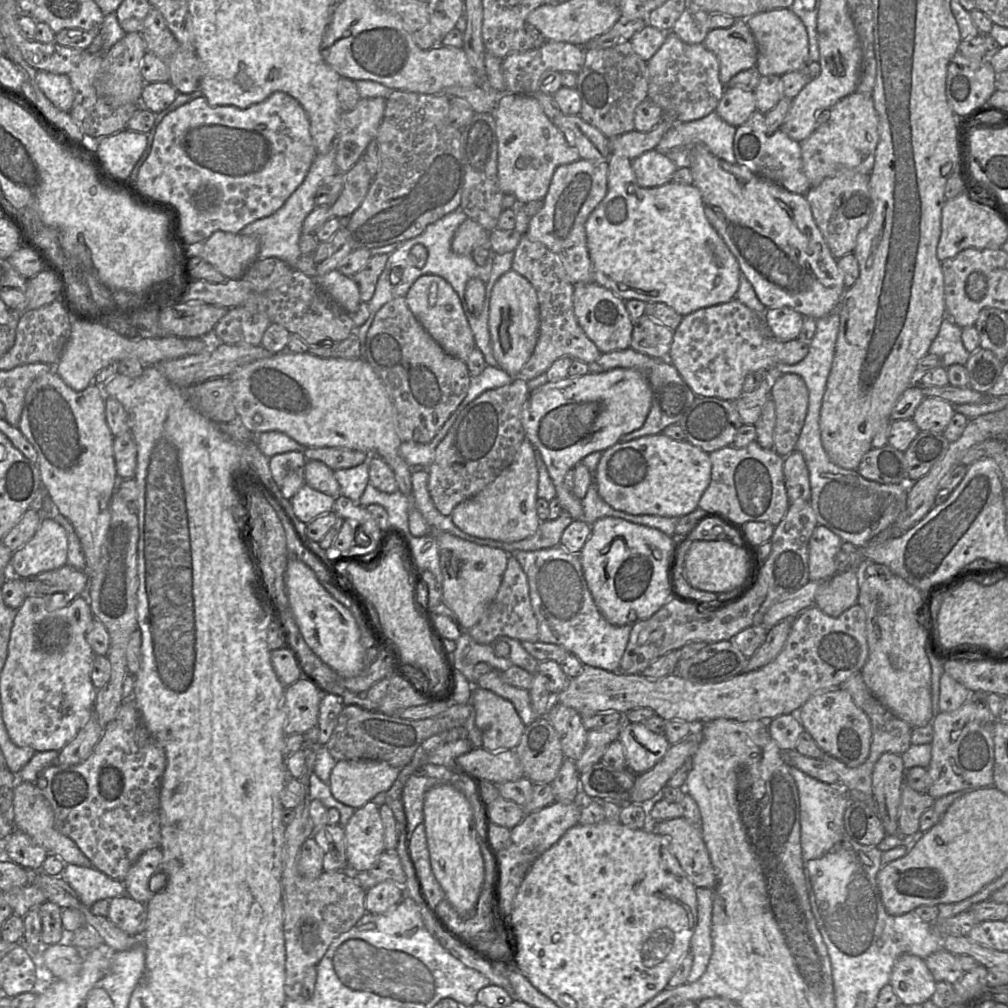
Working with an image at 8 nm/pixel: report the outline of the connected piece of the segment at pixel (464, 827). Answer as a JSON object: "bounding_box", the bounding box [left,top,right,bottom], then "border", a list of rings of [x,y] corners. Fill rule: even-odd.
{"bounding_box":[423,784,486,919],"border":[[[442,784],[426,793],[423,814],[432,871],[446,900],[462,918],[469,919],[474,915],[482,892],[486,859],[478,841],[473,807],[461,791]]]}

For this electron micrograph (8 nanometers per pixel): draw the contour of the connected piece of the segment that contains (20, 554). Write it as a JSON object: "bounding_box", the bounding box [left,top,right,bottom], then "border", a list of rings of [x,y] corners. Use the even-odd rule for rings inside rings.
{"bounding_box":[10,518,68,578],"border":[[[50,518],[42,519],[35,535],[13,552],[10,573],[28,578],[67,564],[68,537],[65,529]]]}

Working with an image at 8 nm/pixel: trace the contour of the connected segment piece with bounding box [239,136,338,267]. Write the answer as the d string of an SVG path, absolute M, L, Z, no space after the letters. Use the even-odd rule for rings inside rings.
M336 136L332 142L330 150L326 153L316 155L301 185L290 195L290 197L276 212L270 216L258 219L241 229L239 232L240 234L257 235L259 237L259 259L275 257L286 262L290 267L295 265L301 255L299 239L302 234L304 220L308 214L317 207L315 202L315 193L318 186L325 178L334 176L338 173L335 163L337 145L338 140Z

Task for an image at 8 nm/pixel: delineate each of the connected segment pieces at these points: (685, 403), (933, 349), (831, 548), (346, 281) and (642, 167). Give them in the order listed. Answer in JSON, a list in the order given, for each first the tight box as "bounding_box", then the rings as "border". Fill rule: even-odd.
[{"bounding_box":[588,347,697,442],"border":[[[630,347],[602,353],[596,361],[588,364],[588,366],[591,373],[601,373],[614,368],[635,369],[645,376],[651,386],[652,404],[644,424],[639,429],[623,435],[619,442],[627,442],[642,436],[660,434],[667,426],[677,424],[697,397],[668,359],[651,357]]]},{"bounding_box":[928,317,971,368],"border":[[[945,317],[941,323],[939,332],[929,347],[928,354],[939,357],[943,368],[953,364],[965,365],[971,353],[962,342],[962,328],[956,325],[952,319]]]},{"bounding_box":[808,525,843,581],"border":[[[817,525],[808,544],[809,580],[825,581],[837,573],[835,557],[843,540],[830,529]]]},{"bounding_box":[313,269,360,314],"border":[[[335,269],[313,279],[347,313],[352,314],[358,310],[360,292],[352,277]]]},{"bounding_box":[632,149,676,188],"border":[[[655,149],[632,160],[637,183],[643,188],[654,188],[672,181],[676,165]]]}]

